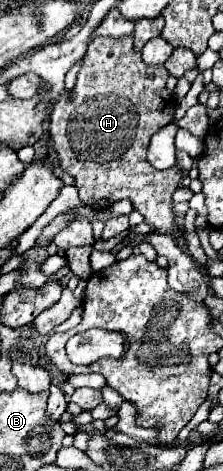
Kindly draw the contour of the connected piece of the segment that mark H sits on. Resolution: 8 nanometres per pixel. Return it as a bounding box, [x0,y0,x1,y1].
[49,37,185,243]

